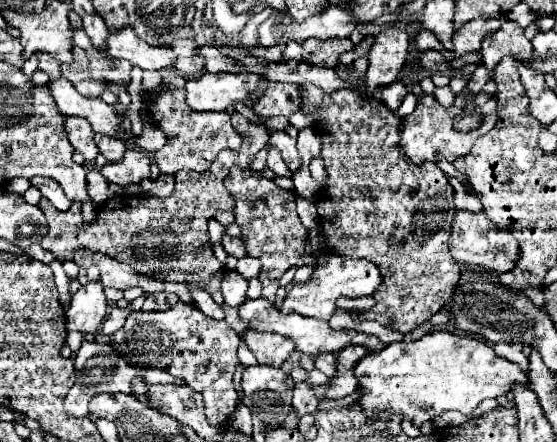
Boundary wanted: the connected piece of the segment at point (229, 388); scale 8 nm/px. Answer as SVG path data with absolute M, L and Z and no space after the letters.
M173 306L165 312L133 310L123 328L111 334L117 356L133 366L165 370L175 378L185 380L193 390L201 392L205 402L205 416L211 424L227 424L237 406L237 392L233 388L233 374L239 366L237 348L239 336L225 320L213 320L195 306Z

